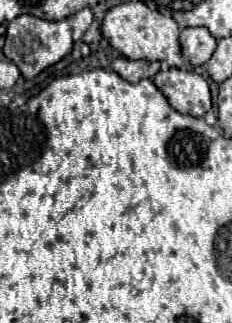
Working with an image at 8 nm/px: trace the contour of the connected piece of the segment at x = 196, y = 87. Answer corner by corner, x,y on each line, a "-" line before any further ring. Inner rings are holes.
167,69
159,71
153,79
157,89
165,93
167,101
179,113
203,117
211,111
211,93
207,81
189,69

